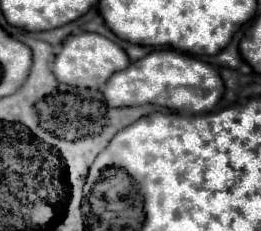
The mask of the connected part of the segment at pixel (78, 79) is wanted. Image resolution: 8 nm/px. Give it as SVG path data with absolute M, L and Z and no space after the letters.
M79 33L79 35L69 35L63 41L61 51L53 61L53 73L57 81L81 87L81 83L85 85L89 81L107 81L107 77L111 77L119 69L125 69L127 65L129 65L129 57L117 43L109 41L99 33Z

